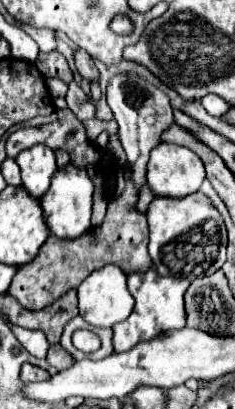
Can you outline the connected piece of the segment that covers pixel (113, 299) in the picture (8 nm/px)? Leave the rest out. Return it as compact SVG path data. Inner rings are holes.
M104 265L92 271L92 275L88 275L78 285L78 307L80 307L80 317L94 327L112 327L114 323L124 321L134 307L134 297L126 289L124 271L114 265Z

